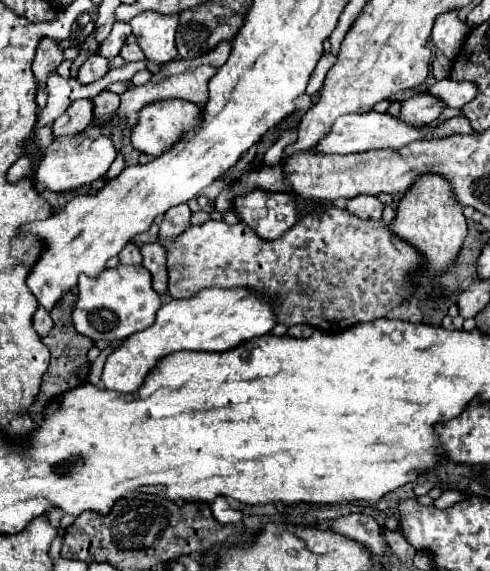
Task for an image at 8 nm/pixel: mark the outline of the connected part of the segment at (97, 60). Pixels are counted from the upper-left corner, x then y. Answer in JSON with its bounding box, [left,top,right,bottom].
[76,53,108,85]

